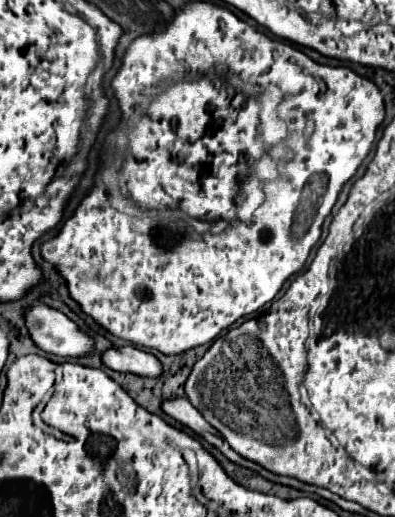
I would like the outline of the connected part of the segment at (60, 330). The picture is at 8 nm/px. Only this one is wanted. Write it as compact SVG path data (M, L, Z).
M39 301L25 309L23 317L31 339L45 353L79 357L89 353L93 347L93 339L79 331L79 327L69 317Z

